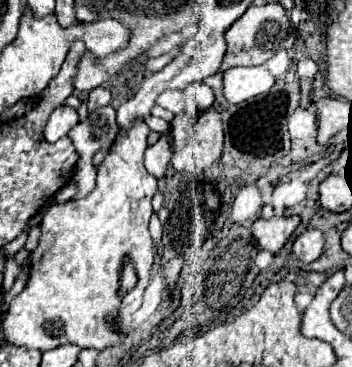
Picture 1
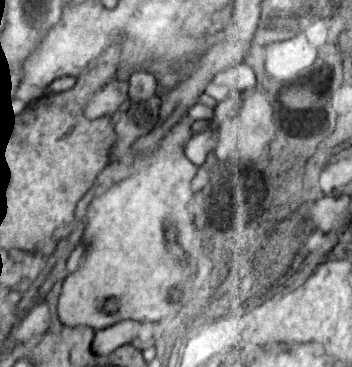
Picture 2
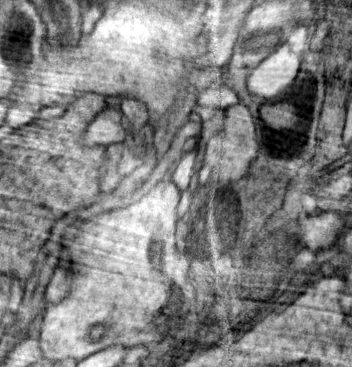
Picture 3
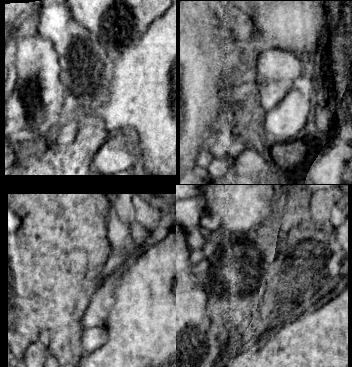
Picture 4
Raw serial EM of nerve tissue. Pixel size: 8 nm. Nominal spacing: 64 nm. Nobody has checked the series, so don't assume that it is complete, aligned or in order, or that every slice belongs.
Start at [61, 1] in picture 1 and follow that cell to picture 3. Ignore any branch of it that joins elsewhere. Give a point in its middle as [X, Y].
[90, 15]

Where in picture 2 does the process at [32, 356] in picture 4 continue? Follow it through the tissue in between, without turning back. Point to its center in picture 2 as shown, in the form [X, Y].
[10, 273]

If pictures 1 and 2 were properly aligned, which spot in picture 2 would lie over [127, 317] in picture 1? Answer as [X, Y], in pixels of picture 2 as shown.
[179, 287]

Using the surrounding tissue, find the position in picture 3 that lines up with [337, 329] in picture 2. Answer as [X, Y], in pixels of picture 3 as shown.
[326, 349]

